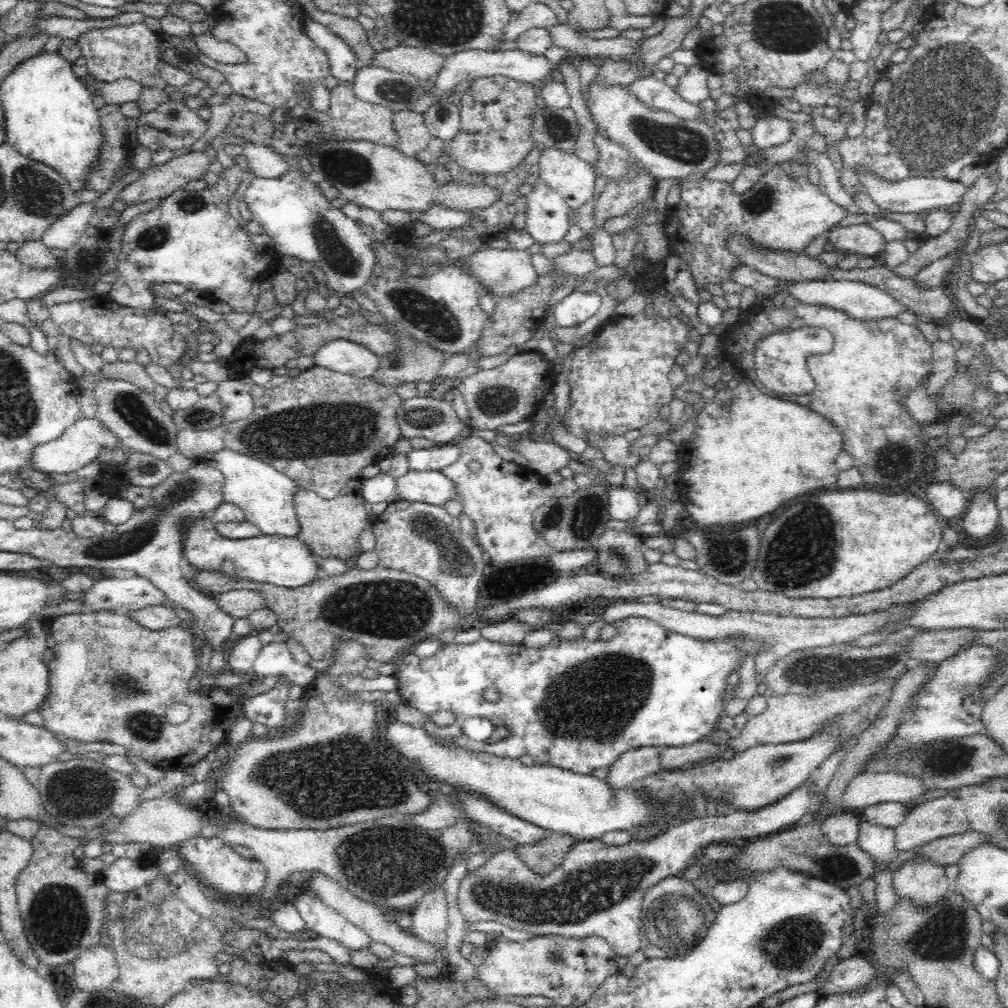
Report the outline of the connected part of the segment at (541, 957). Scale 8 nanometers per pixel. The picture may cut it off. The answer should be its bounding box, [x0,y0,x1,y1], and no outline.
[476,934,618,1006]

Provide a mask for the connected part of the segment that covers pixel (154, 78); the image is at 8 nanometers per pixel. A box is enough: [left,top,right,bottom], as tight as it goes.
[77,22,167,88]

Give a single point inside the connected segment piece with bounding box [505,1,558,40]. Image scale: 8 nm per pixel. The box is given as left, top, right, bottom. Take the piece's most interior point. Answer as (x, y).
(536, 14)

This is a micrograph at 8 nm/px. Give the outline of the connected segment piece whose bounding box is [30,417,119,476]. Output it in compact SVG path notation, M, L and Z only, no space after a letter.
M82 417L78 422L66 428L58 438L34 446L32 454L30 454L31 466L47 476L57 473L60 475L72 473L86 464L95 463L98 454L100 454L100 448L102 446L112 448L118 444L118 440L119 438L109 428L106 428L99 418Z

